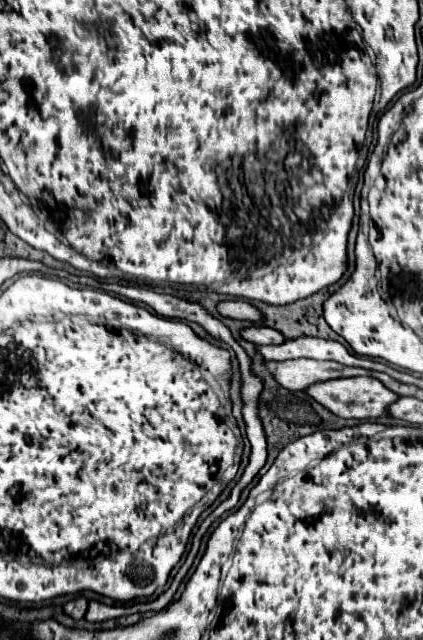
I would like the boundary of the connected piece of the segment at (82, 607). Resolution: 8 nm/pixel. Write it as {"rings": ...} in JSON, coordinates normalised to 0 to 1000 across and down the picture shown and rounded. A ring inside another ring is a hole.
{"rings":[[[187,931],[187,934],[168,938],[168,941],[158,941],[158,944],[149,947],[149,953],[154,953],[158,963],[168,963],[168,966],[177,966],[177,969],[191,969],[191,966],[201,963],[201,953],[206,953],[206,938]]]}

